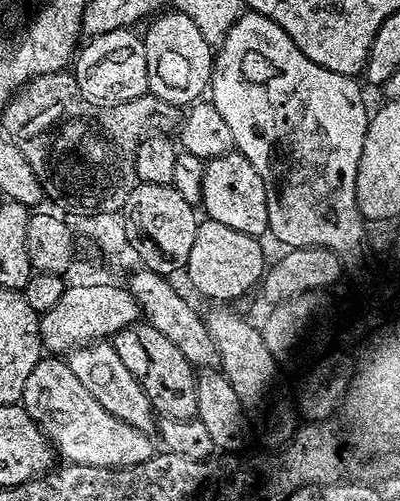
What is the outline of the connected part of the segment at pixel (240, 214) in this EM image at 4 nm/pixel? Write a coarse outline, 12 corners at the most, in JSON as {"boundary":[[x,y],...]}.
{"boundary":[[241,153],[204,165],[210,221],[268,233],[267,183]]}

